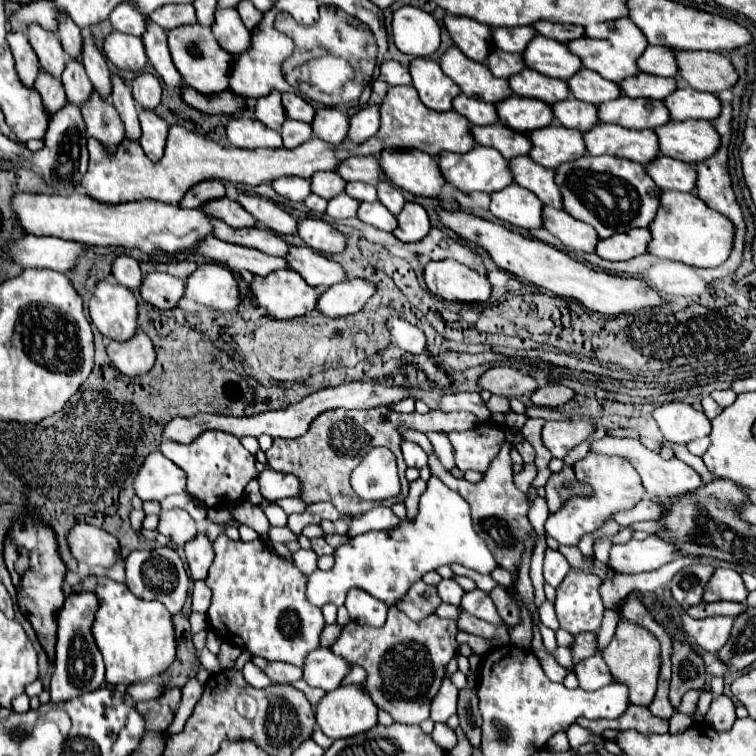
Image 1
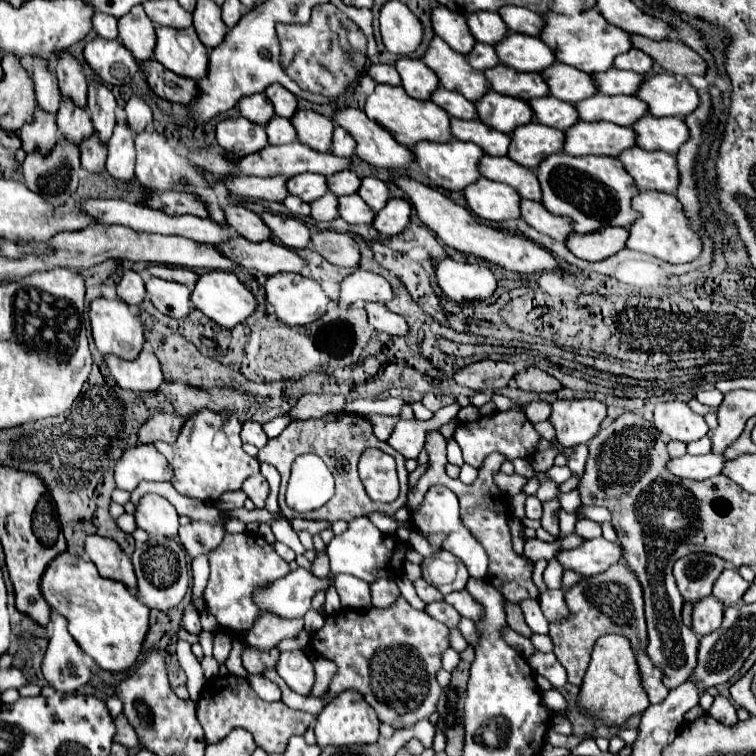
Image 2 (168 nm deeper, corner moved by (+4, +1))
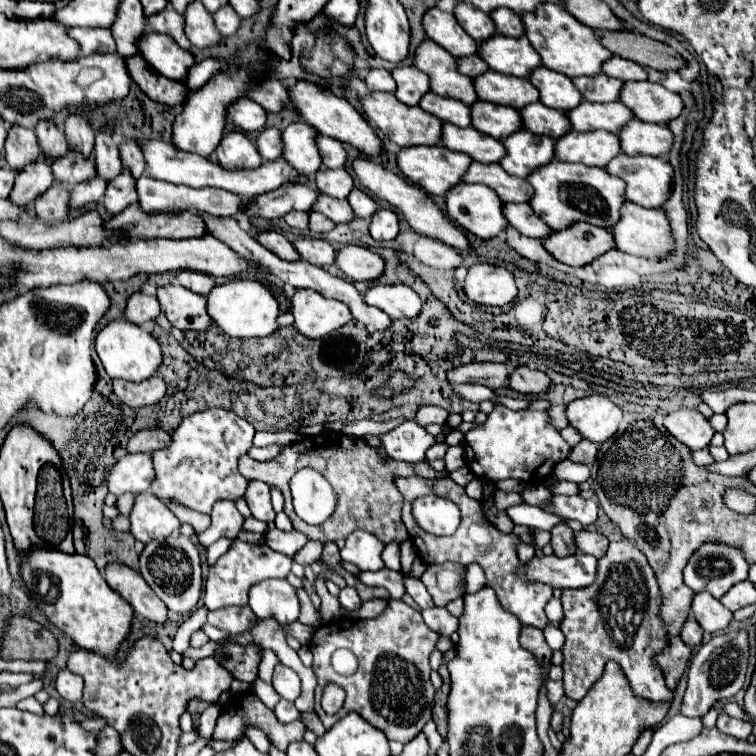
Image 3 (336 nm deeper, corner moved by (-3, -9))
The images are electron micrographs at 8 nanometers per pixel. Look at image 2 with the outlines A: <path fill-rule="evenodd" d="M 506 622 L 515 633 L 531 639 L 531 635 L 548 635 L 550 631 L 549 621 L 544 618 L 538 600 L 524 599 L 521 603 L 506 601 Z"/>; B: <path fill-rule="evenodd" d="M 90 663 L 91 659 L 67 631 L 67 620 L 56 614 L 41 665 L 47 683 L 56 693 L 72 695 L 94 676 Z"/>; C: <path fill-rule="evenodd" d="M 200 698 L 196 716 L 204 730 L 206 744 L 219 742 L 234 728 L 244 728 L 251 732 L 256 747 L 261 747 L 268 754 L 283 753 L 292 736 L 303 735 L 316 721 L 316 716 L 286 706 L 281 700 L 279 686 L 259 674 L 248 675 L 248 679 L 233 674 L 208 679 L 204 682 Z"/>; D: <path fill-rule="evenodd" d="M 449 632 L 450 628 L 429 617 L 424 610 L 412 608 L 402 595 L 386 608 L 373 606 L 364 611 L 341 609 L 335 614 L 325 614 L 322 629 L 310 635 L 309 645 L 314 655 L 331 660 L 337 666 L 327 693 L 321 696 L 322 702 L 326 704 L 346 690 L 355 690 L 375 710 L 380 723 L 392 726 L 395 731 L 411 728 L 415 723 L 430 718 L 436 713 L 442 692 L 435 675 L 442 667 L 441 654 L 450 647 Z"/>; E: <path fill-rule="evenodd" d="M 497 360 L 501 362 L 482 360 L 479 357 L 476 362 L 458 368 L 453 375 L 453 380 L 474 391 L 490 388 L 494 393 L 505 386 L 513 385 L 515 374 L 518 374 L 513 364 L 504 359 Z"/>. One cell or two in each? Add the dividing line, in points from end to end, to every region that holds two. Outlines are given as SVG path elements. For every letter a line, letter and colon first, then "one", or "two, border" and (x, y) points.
A: two, border (520, 603), (519, 607), (523, 617), (527, 625), (534, 632)
B: one
C: two, border (247, 679), (250, 687), (264, 700), (274, 701), (280, 699)
D: one
E: one

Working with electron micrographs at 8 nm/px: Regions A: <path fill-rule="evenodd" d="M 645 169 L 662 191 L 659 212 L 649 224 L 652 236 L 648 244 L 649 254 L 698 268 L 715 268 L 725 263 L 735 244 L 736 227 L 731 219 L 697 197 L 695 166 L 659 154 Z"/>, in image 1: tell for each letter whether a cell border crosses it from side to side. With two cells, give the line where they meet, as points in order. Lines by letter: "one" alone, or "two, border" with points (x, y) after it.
A: two, border (694, 191), (669, 189), (662, 192)

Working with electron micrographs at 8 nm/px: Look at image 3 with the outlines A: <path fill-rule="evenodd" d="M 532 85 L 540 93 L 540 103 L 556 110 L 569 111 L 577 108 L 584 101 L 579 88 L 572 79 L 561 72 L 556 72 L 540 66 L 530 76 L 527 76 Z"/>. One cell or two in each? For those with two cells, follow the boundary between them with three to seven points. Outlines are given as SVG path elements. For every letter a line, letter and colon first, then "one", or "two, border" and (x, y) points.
A: one

